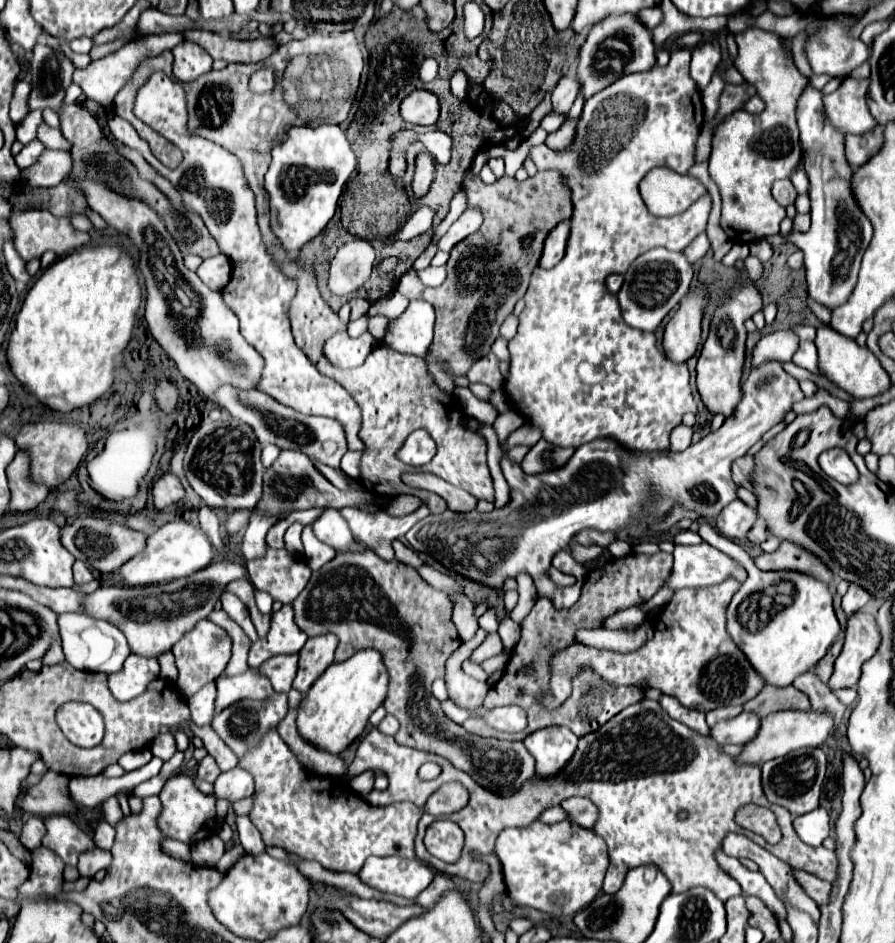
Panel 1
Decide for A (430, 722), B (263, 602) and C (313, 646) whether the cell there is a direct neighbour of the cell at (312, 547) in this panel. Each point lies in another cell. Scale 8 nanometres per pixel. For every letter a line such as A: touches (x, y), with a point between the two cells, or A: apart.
A: touches (321, 565)
B: apart
C: apart

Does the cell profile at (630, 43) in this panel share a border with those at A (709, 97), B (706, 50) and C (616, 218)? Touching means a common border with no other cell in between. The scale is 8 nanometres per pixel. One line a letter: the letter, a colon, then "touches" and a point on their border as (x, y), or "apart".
A: apart
B: apart
C: touches (620, 78)

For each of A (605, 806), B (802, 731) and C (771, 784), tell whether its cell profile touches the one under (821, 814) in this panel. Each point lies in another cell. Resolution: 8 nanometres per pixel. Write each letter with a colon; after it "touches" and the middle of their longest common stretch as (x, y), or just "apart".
A: touches (800, 838)
B: apart
C: touches (806, 812)

